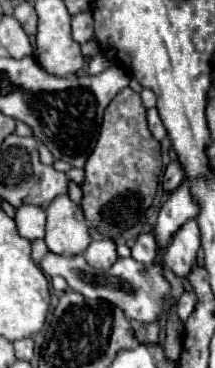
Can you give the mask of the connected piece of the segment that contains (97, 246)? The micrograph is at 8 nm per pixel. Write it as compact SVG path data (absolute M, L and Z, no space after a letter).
M112 239L92 241L82 255L84 255L86 263L94 269L110 269L110 265L114 265L114 261L118 259L116 245Z

